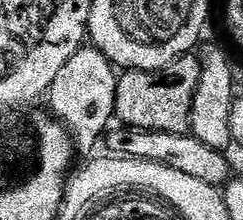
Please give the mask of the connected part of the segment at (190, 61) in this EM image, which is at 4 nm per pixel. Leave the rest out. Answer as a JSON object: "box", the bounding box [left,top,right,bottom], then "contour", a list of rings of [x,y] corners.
{"box":[116,54,200,134],"contour":[[[194,54],[176,58],[155,72],[123,71],[116,86],[117,119],[127,128],[143,128],[164,134],[187,134],[192,118],[192,98],[199,82],[200,62]]]}

